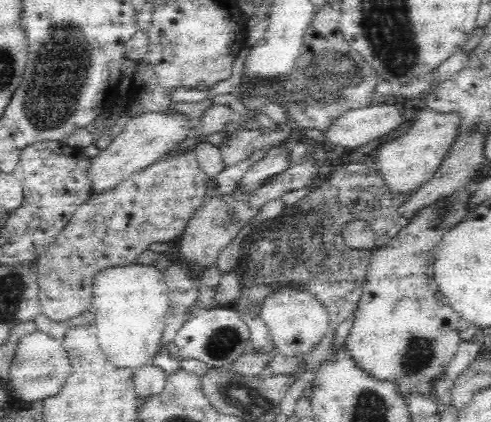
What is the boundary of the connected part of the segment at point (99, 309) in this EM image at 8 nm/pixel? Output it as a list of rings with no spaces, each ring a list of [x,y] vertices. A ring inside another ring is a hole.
[[[130,265],[107,269],[96,280],[93,290],[95,327],[99,344],[110,365],[118,369],[138,369],[150,366],[153,356],[160,350],[164,339],[167,316],[170,309],[170,293],[166,275],[154,266]]]

